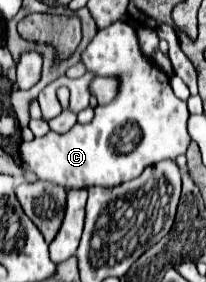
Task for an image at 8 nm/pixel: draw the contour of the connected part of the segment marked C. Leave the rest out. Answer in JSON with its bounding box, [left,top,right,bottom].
[20,21,190,189]

